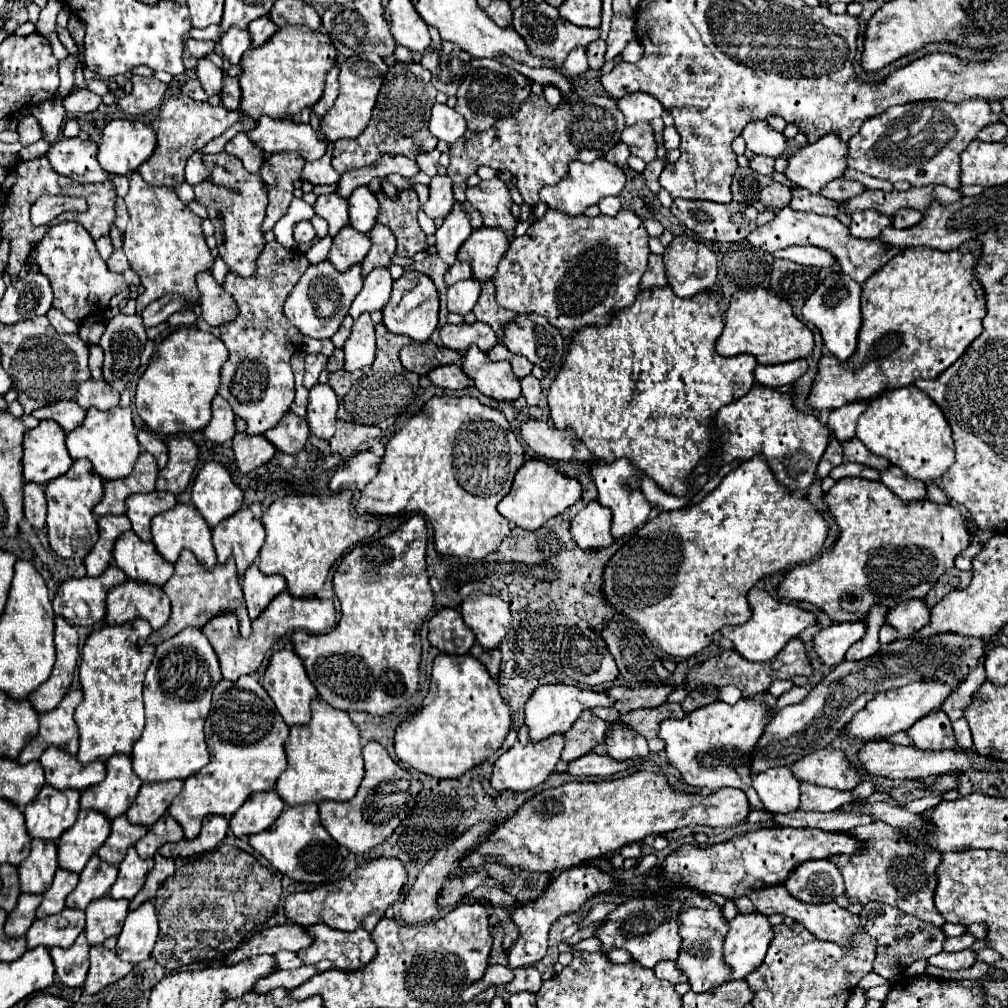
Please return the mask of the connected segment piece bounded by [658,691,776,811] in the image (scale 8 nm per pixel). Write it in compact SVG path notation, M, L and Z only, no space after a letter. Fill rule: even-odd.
M768 691L752 697L742 697L736 705L716 701L688 713L684 719L662 721L658 735L666 741L666 755L670 763L678 767L682 779L688 785L710 791L736 787L746 793L750 809L764 811L758 793L752 789L752 753L756 749L756 743L764 735L768 721L772 719L774 707L776 697ZM764 705L768 709L764 709Z

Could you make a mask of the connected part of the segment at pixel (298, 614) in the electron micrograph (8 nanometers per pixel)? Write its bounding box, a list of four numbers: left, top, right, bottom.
[202,591,336,681]

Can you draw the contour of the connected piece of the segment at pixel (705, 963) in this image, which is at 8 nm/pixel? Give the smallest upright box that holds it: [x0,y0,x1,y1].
[676,895,732,993]

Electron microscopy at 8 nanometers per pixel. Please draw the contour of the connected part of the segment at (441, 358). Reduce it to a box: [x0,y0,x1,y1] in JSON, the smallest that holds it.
[400,341,462,375]

